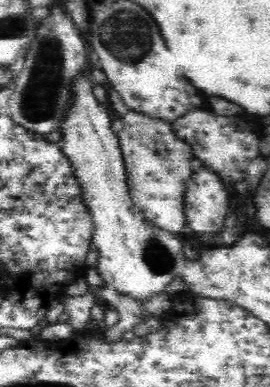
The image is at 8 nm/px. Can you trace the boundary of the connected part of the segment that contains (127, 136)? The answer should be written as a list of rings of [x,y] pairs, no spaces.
[[[128,111],[121,120],[124,126],[117,135],[127,170],[129,195],[135,210],[165,231],[175,234],[182,232],[187,223],[183,213],[184,195],[194,174],[190,169],[195,158],[191,148],[174,134],[171,123],[146,118],[136,111]]]

